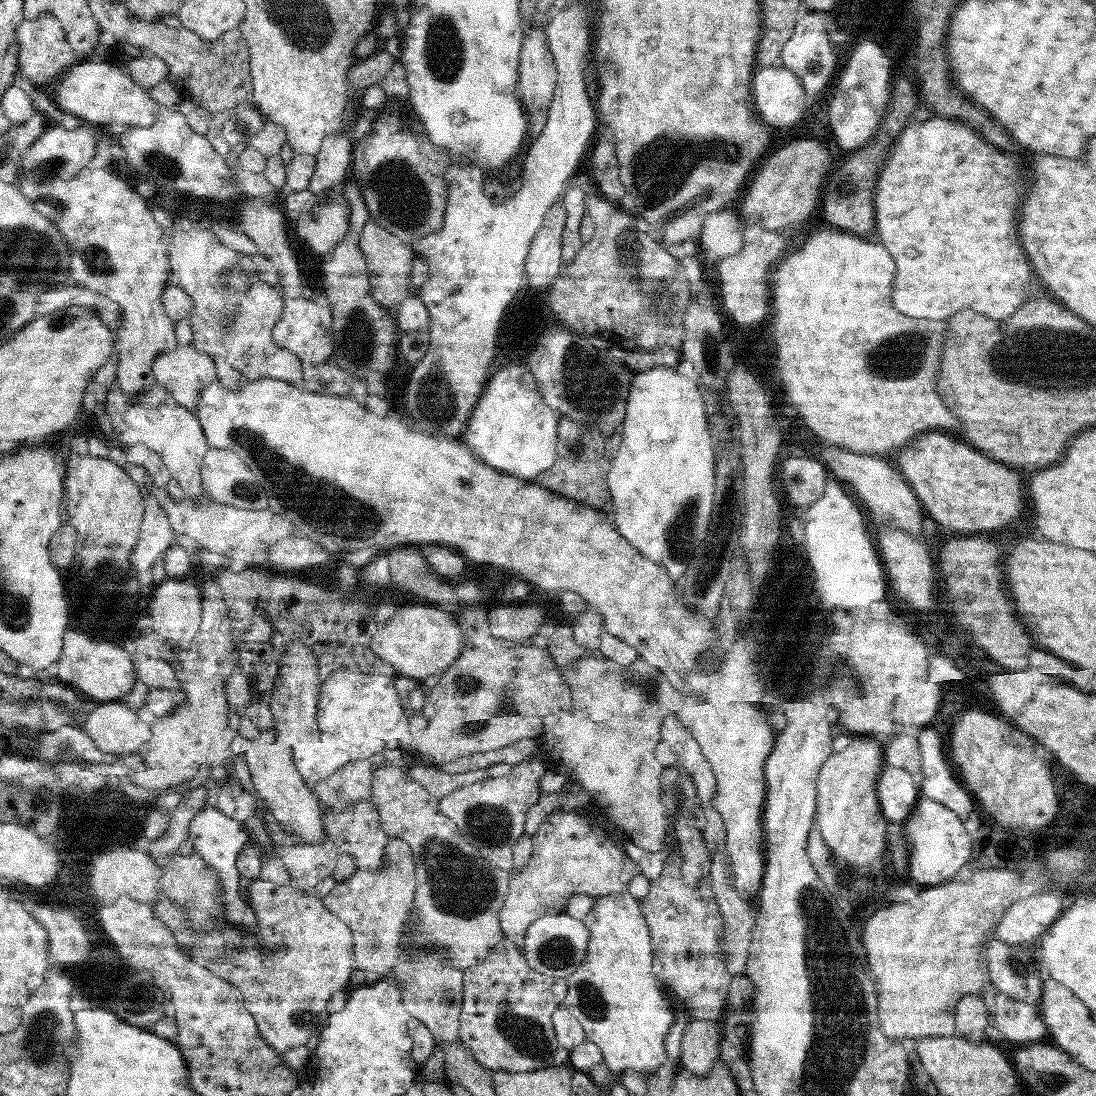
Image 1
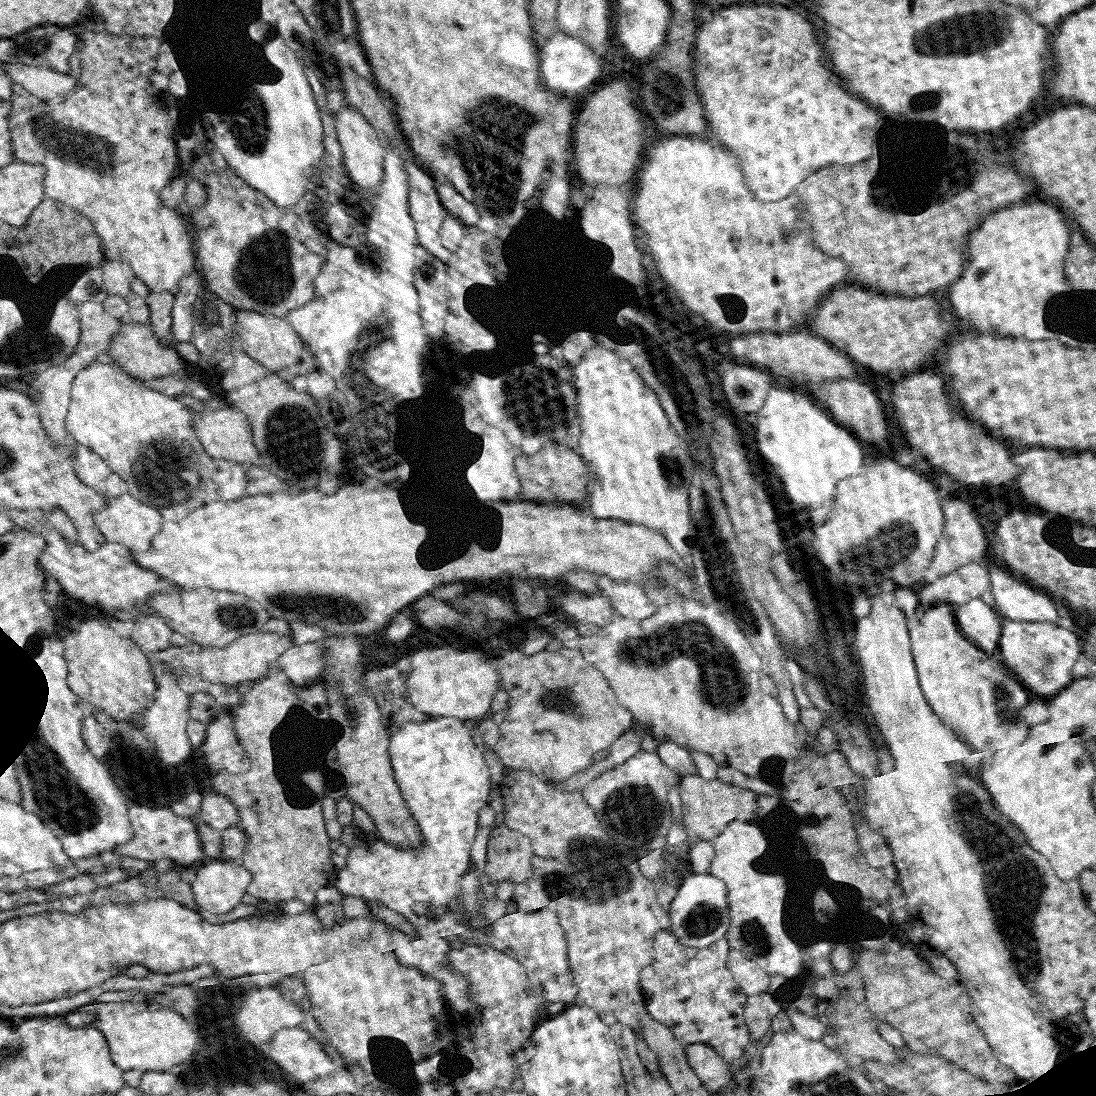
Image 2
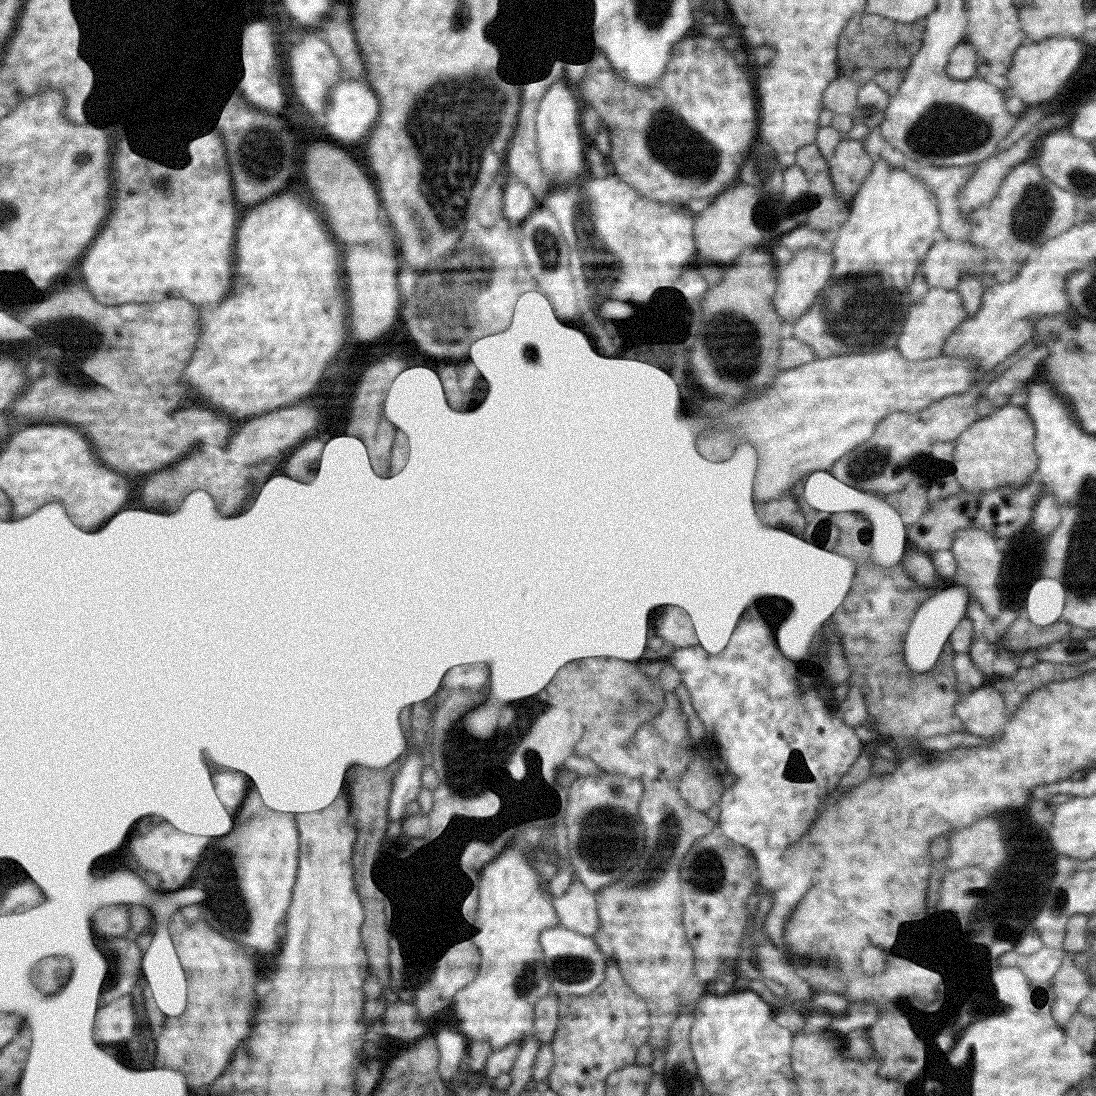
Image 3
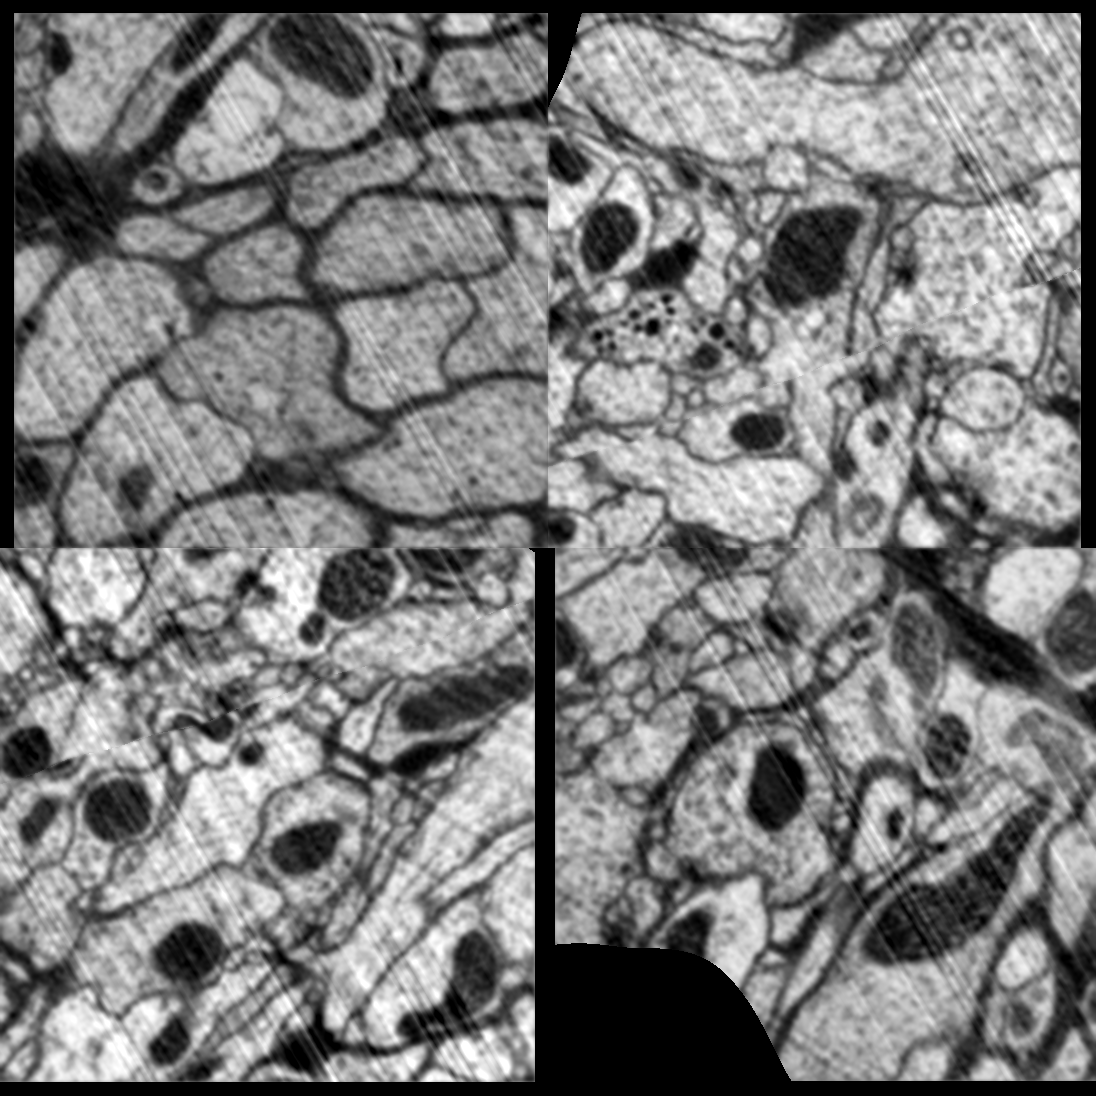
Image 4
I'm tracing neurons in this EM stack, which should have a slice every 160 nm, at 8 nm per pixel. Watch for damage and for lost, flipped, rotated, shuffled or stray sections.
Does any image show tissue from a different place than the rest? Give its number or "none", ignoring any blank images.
none

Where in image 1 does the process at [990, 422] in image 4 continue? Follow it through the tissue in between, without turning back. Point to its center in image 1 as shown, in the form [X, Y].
[419, 640]

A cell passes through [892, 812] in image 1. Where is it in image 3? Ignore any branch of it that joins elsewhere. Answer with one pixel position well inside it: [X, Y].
[226, 791]

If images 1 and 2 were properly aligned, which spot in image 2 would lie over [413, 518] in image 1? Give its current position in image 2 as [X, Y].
[412, 577]

